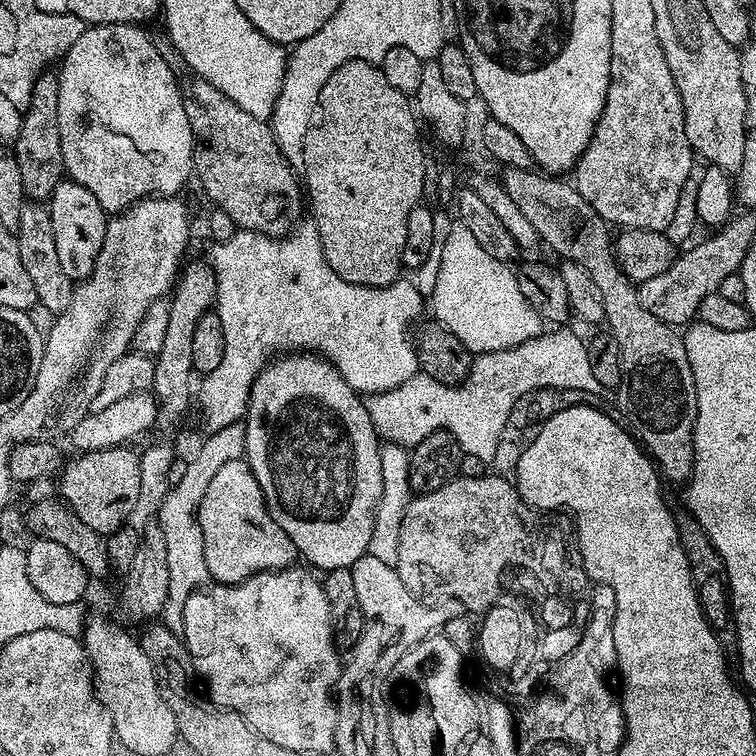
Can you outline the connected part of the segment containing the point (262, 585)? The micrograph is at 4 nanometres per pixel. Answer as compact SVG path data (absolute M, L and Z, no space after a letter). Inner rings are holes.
M293 566L284 568L280 572L259 572L250 578L246 578L241 584L218 584L209 583L201 586L188 594L186 606L184 607L184 630L182 639L188 648L188 653L192 659L192 666L195 675L204 679L207 695L218 706L228 708L232 712L238 713L244 721L250 725L262 738L274 742L274 746L282 746L286 750L294 750L298 754L304 752L329 752L336 747L336 702L334 689L337 680L340 678L342 667L342 656L336 653L336 644L332 641L332 623L334 617L330 606L326 602L323 583L311 576L313 573L307 567Z

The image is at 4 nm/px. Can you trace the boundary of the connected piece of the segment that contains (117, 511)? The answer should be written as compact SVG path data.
M121 446L119 448L107 448L106 450L98 450L97 452L86 452L80 455L77 455L77 460L72 460L69 462L68 465L64 468L64 473L60 476L60 492L59 495L62 497L63 503L67 504L69 508L71 508L72 512L74 514L78 514L78 518L82 518L82 522L86 522L86 526L90 526L94 530L98 530L101 534L111 534L113 532L117 532L120 528L125 527L129 523L130 517L132 515L132 511L134 510L134 502L138 502L138 489L142 487L142 470L140 469L140 457L137 455L137 453L134 451L131 452L131 447L128 446Z

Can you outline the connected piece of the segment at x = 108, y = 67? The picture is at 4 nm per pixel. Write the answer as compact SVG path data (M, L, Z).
M93 24L85 27L82 38L70 46L70 50L62 57L58 68L58 138L62 140L62 158L67 179L78 182L98 198L105 212L119 214L125 208L136 204L140 200L147 200L149 196L176 196L179 188L188 180L188 175L194 172L194 143L190 128L190 121L183 110L183 99L180 97L180 84L171 73L170 66L166 66L148 32L143 27L134 24Z

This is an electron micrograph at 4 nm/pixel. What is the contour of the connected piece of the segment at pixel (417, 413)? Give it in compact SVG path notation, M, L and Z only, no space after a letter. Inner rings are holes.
M552 328L547 332L541 332L534 339L528 339L520 343L518 347L508 348L506 351L479 353L473 359L470 373L455 385L438 382L428 373L417 372L402 386L369 395L365 399L365 404L377 435L389 443L413 448L432 433L449 432L454 434L454 438L460 443L461 453L469 452L474 454L474 458L482 458L491 462L498 442L505 439L504 430L506 431L509 427L510 412L516 401L526 392L550 388L586 390L586 392L602 394L604 389L591 371L585 339L581 339L576 333L570 331L570 328Z

